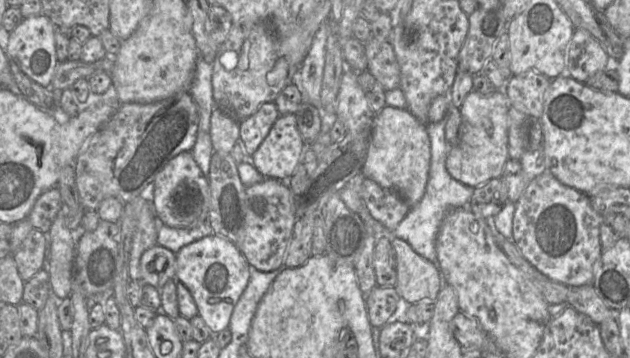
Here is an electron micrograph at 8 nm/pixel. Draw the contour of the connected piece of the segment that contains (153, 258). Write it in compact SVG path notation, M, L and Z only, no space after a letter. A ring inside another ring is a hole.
M157 244L142 254L140 271L143 284L161 289L168 280L175 278L176 254Z

